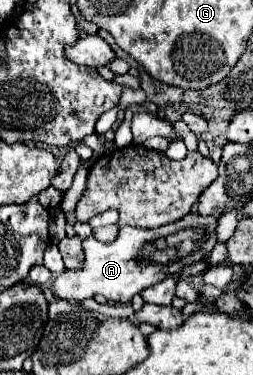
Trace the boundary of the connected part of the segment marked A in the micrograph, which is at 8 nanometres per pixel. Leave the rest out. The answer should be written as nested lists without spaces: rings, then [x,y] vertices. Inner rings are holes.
[[[186,215],[184,219],[180,219],[178,223],[170,223],[158,229],[138,229],[138,227],[120,227],[118,237],[112,243],[102,243],[94,237],[88,237],[82,241],[82,251],[84,251],[84,263],[80,269],[76,271],[64,271],[60,273],[54,283],[52,283],[52,293],[58,299],[66,299],[72,303],[80,303],[84,299],[102,295],[106,297],[108,303],[130,303],[132,297],[144,289],[148,289],[150,285],[156,285],[160,281],[164,281],[166,277],[174,275],[182,265],[180,263],[172,263],[170,265],[154,265],[154,263],[142,263],[136,261],[138,251],[146,245],[152,243],[158,237],[168,237],[172,233],[178,233],[180,229],[188,229],[188,227],[202,227],[206,233],[214,233],[216,229],[216,219],[214,217],[200,217],[200,215]]]

